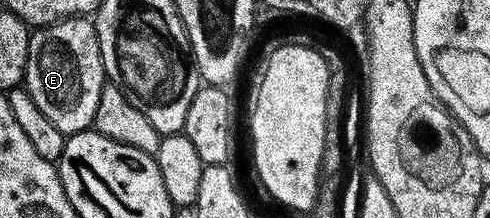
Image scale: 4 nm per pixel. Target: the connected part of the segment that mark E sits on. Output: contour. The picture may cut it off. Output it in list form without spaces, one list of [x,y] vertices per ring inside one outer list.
[[[91,17],[64,18],[61,22],[51,22],[48,26],[31,31],[23,85],[34,100],[34,104],[38,104],[38,108],[42,108],[42,112],[46,112],[46,116],[50,116],[50,120],[54,120],[54,124],[63,134],[66,136],[78,134],[82,130],[89,129],[95,123],[98,96],[105,84],[106,75],[100,59],[96,23]]]

